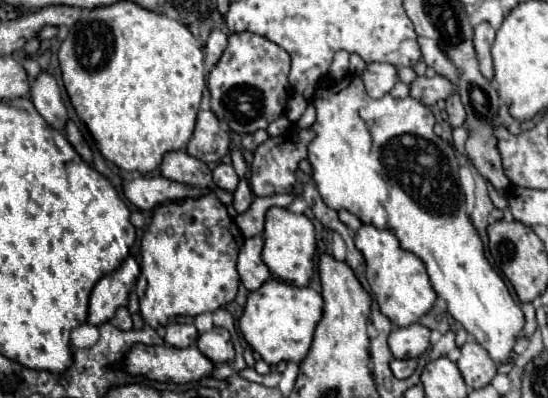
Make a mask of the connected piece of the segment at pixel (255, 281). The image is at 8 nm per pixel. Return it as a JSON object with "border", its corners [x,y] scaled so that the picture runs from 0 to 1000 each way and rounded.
{"border":[[[465,590],[451,601],[436,631],[432,686],[436,686],[440,711],[454,731],[469,731],[495,696],[491,671],[476,651],[476,626],[480,626],[480,595]]]}

